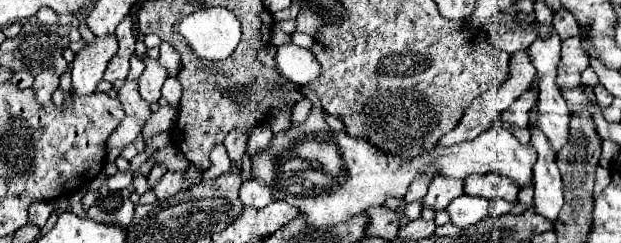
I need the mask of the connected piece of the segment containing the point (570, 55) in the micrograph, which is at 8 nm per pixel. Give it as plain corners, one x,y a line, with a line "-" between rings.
579,36
561,42
561,62
557,70
557,88
577,88
581,72
589,66
589,58
581,52

